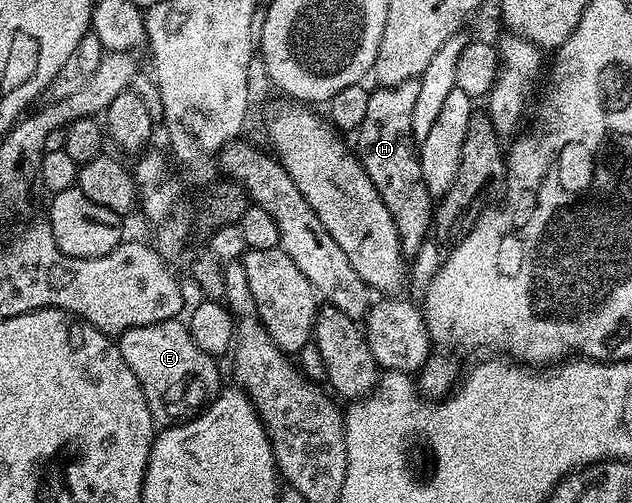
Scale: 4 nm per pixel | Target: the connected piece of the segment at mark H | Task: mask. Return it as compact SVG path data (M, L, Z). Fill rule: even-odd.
M418 79L401 82L392 88L376 87L371 92L369 106L359 131L354 133L353 136L354 151L358 155L365 174L369 174L369 182L373 182L373 186L377 186L377 194L381 194L381 202L385 202L385 206L397 226L399 245L404 257L407 258L417 255L422 250L423 243L426 242L427 236L429 240L429 233L433 228L433 198L425 186L425 178L421 174L421 162L419 161L417 145L415 139L411 136L413 109L419 97L420 87L421 82Z

